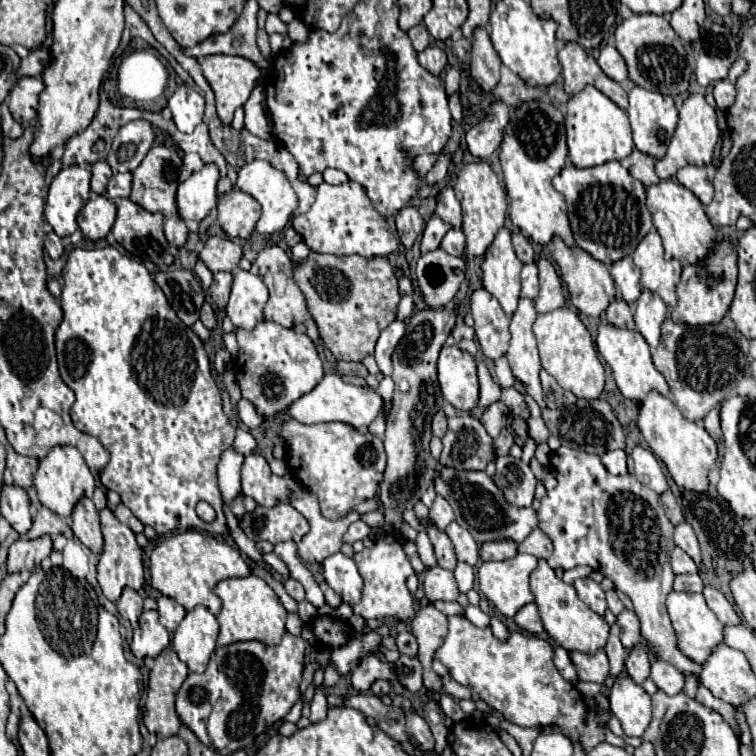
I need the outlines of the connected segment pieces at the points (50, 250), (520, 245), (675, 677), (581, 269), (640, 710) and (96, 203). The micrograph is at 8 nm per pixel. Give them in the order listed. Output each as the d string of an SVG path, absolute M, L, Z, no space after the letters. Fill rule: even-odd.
M49 232L49 234L45 236L45 250L47 250L47 254L49 254L53 260L57 260L57 258L63 254L61 238L59 238L55 232Z
M515 232L513 234L513 248L515 248L515 254L517 254L517 258L521 262L531 262L533 256L535 256L531 242L521 232Z
M655 658L651 662L649 678L657 684L659 690L663 690L669 696L679 694L683 690L683 684L685 684L683 674L675 666L671 666L671 664L667 664L665 660L659 660L659 658Z
M559 236L551 240L551 254L553 254L553 260L559 264L561 278L567 282L573 306L587 316L601 316L601 312L605 312L609 302L615 298L615 284L607 266L595 260L591 254L583 252L581 248L567 246Z
M629 676L615 678L609 694L611 710L619 718L625 736L643 736L651 722L651 698Z
M97 194L89 198L89 202L81 208L77 216L77 224L83 230L85 238L101 240L109 234L115 222L115 212L117 212L115 204L105 194Z

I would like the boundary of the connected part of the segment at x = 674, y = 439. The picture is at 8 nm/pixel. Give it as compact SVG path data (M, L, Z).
M649 392L645 400L639 404L639 420L637 426L647 440L649 448L657 458L661 458L673 476L675 484L693 492L703 492L707 490L707 472L709 468L717 462L717 444L715 440L707 434L707 430L697 424L687 420L677 406L673 404L671 398L659 394L659 392Z

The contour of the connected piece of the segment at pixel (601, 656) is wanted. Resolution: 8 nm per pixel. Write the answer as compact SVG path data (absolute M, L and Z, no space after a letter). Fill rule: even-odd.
M599 648L599 652L595 652L595 654L583 654L583 652L571 650L569 658L571 658L581 682L603 684L605 678L609 676L609 660L607 660L603 648Z

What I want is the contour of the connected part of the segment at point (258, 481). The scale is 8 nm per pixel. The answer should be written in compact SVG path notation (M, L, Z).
M259 452L245 456L241 468L241 484L245 496L255 498L257 504L267 508L275 506L277 502L287 502L289 490L301 488L301 482L291 474L275 476Z

